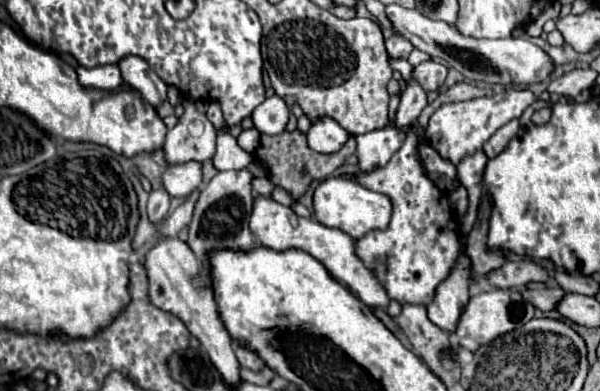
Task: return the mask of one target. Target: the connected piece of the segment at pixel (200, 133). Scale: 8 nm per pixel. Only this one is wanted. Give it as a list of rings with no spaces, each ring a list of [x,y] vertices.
[[[182,100],[184,114],[178,118],[178,124],[166,134],[164,140],[164,158],[166,164],[184,164],[190,160],[204,162],[214,156],[216,148],[216,130],[212,122],[198,112],[194,100]]]

